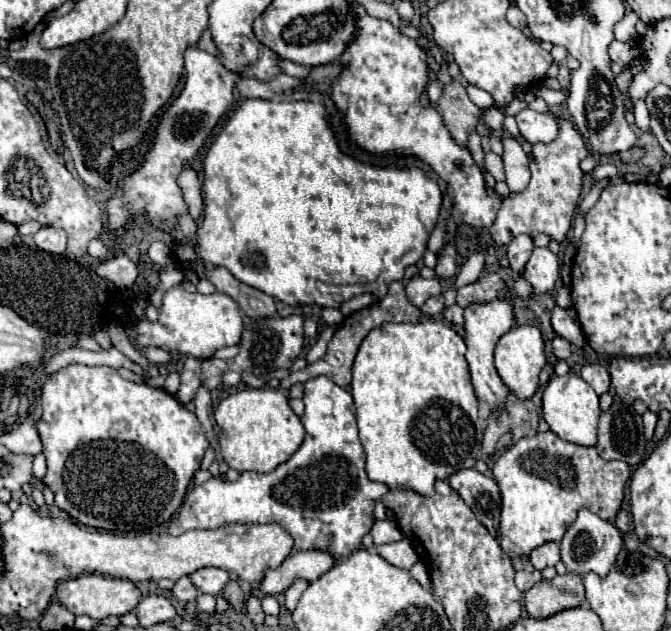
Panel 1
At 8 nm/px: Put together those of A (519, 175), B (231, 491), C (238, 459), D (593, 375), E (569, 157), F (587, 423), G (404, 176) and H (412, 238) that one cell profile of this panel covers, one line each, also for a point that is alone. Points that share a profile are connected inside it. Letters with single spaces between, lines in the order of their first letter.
A
B
C
D
E
F
G H

